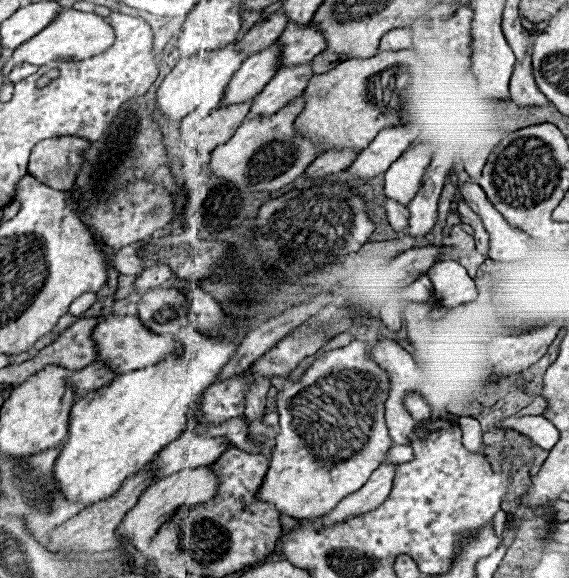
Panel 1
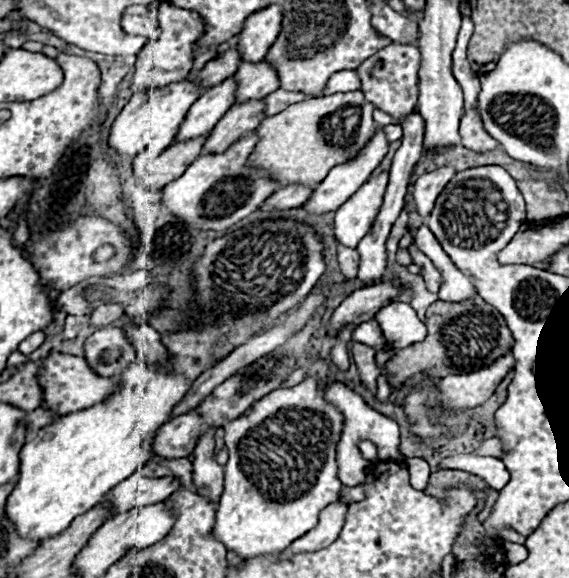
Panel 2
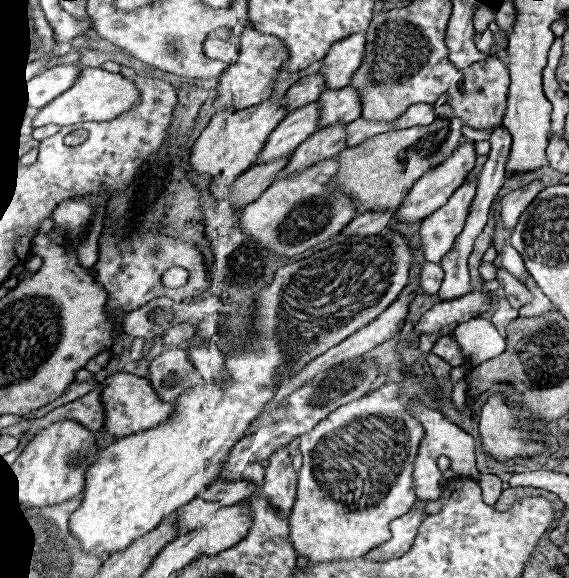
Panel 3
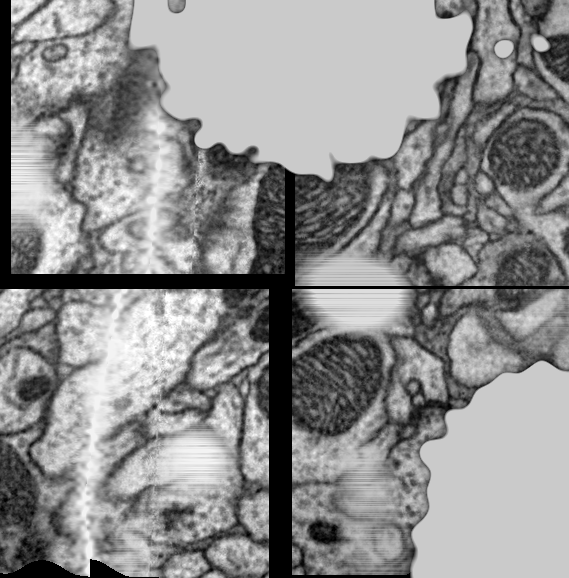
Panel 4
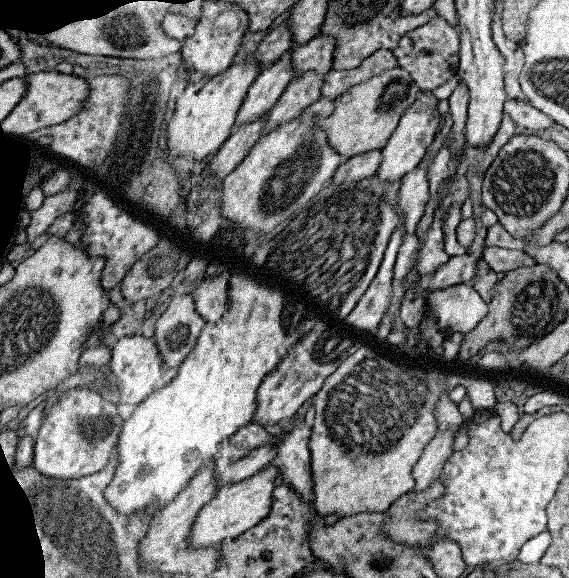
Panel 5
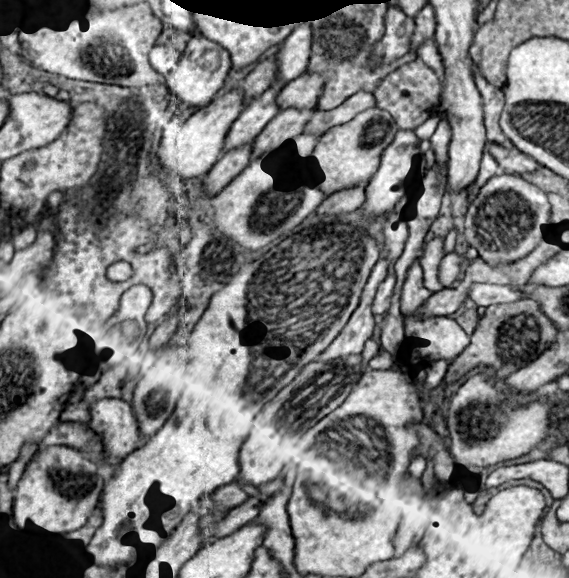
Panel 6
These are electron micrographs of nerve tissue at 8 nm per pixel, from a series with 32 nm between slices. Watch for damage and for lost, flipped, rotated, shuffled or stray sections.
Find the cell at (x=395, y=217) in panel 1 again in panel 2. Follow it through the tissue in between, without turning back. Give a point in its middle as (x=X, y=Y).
(x=349, y=259)

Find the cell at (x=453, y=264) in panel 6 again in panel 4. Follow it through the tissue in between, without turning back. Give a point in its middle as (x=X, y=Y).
(x=460, y=195)

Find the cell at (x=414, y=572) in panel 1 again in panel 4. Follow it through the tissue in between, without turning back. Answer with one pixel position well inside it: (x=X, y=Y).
(x=388, y=539)

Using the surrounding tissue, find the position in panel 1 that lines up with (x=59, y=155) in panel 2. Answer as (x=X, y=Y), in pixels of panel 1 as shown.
(x=109, y=114)

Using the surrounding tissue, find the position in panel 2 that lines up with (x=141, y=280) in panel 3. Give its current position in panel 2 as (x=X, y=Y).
(x=69, y=257)

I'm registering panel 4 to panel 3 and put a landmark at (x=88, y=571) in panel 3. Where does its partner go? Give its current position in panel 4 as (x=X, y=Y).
(x=48, y=502)

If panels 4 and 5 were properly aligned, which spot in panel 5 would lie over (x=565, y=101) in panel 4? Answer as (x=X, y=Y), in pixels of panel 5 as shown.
(x=559, y=125)

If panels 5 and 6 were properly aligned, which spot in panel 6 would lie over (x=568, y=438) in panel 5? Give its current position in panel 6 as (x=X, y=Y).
(x=530, y=511)

